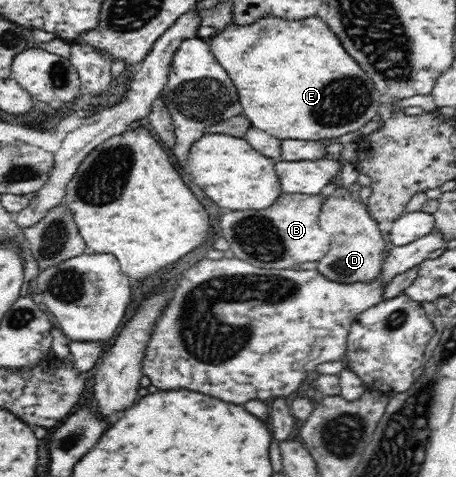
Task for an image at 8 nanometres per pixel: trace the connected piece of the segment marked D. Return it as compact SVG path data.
M332 185L327 189L329 197L324 201L320 212L321 232L328 234L331 245L328 254L317 261L316 270L325 279L340 284L371 283L381 273L384 258L385 241L378 223L370 217L367 206L348 193L343 187Z

